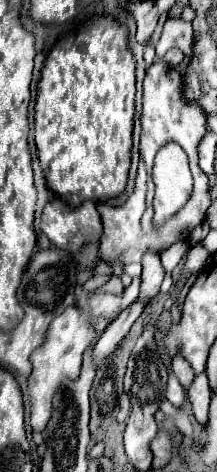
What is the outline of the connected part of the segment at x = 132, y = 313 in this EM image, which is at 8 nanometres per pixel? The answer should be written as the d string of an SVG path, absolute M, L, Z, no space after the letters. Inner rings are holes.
M134 301L132 305L128 305L128 307L110 323L110 327L102 333L102 337L98 339L96 349L94 349L94 363L96 363L96 365L102 365L102 361L112 355L112 351L118 347L118 343L120 343L120 341L126 337L126 333L130 331L132 323L142 315L144 307L146 307L144 301Z

